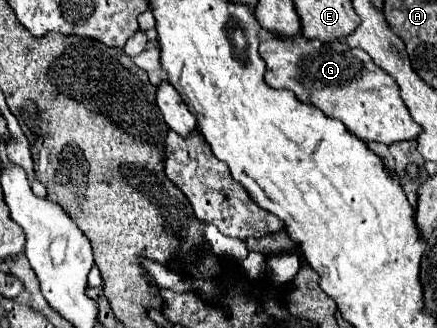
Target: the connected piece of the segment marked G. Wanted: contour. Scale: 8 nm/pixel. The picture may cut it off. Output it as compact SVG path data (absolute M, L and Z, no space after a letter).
M269 35L267 39L261 41L259 53L263 61L267 63L265 81L269 87L293 91L303 103L315 105L331 119L339 119L347 127L347 131L353 133L355 137L363 141L393 145L399 141L413 141L421 135L421 127L411 119L405 103L399 99L399 87L395 79L391 79L379 65L375 65L375 61L363 49L349 47L345 39L343 43L339 39L331 41L327 43L327 49L325 49L325 43L319 39L303 39L303 37L283 39L279 35Z

